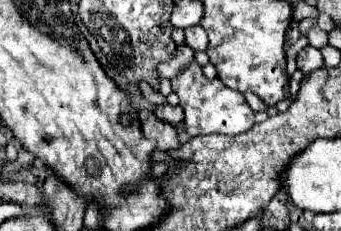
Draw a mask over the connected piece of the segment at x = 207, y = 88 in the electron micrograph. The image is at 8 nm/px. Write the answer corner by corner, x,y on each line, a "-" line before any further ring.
193,63
189,69
185,69
177,79
171,79
171,87
181,97
181,107
185,111
183,127
191,137
207,135
207,133
225,133
225,135
239,135
253,127
255,123
255,111
245,103
243,95
227,89
221,85
221,81
213,79
209,81
197,63

